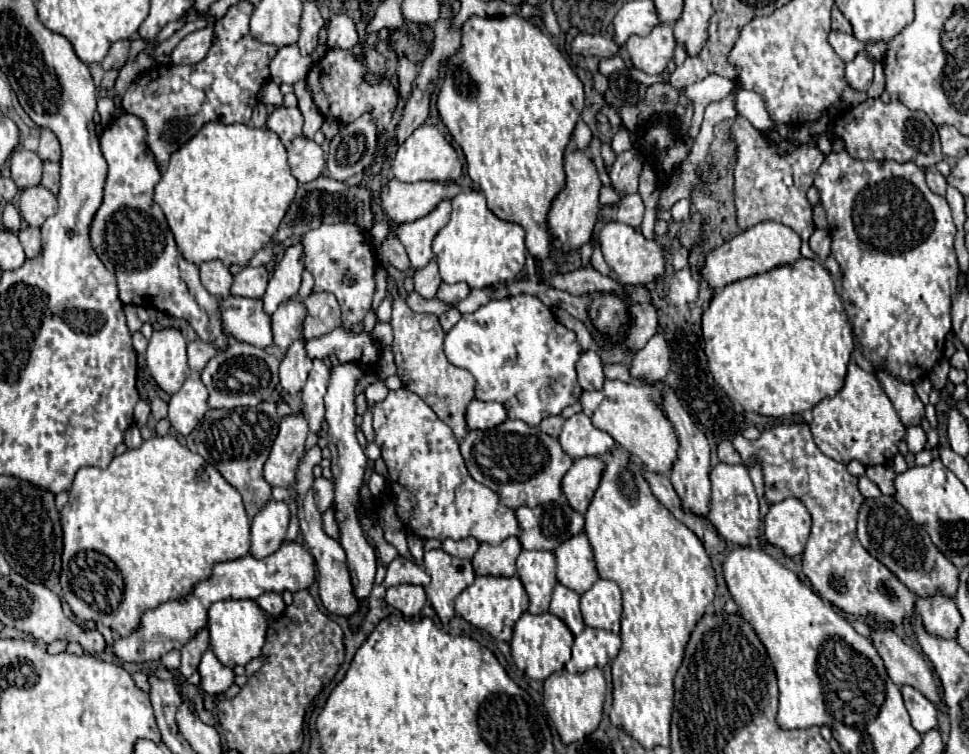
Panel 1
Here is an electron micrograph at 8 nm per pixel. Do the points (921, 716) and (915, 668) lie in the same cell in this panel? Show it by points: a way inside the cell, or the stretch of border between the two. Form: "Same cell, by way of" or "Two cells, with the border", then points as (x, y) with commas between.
Two cells, with the border (900, 686), (912, 685), (912, 687), (921, 691), (937, 706)

